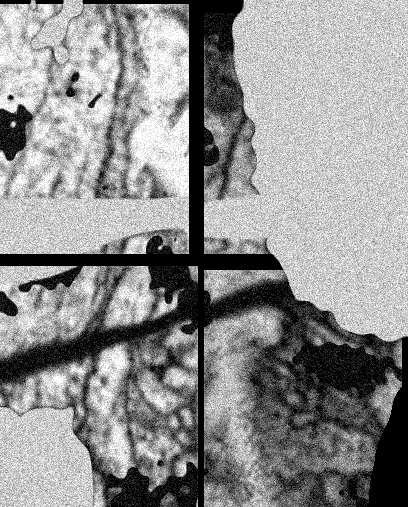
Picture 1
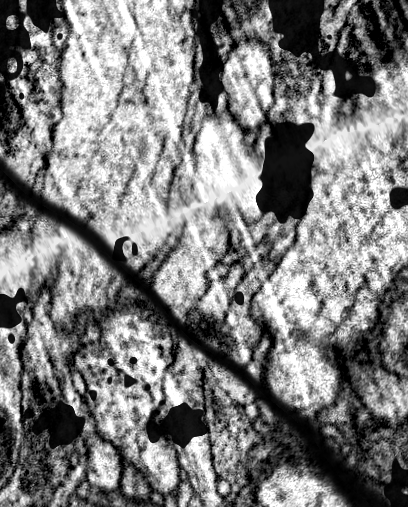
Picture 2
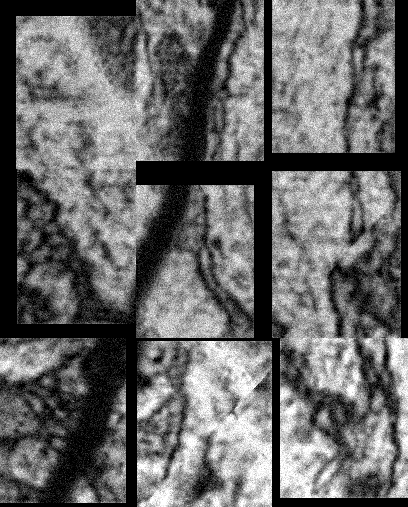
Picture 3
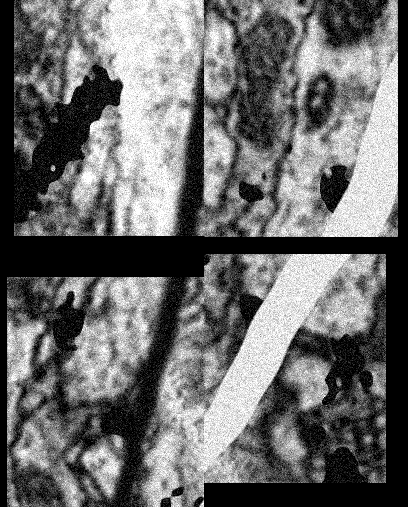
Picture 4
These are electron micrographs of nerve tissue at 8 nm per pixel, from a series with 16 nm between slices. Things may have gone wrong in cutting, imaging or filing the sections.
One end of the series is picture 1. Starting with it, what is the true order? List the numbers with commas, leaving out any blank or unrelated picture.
1, 2, 3, 4

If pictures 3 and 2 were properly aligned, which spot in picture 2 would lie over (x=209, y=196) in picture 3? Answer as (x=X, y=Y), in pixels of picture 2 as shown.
(x=171, y=168)

